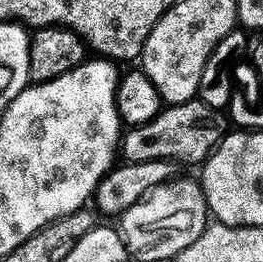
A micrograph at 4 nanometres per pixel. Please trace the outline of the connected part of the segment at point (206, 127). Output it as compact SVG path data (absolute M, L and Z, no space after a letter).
M200 99L179 106L164 108L151 123L132 128L122 140L122 154L129 163L169 160L180 164L202 166L213 155L228 134L228 120L222 112L215 112Z

